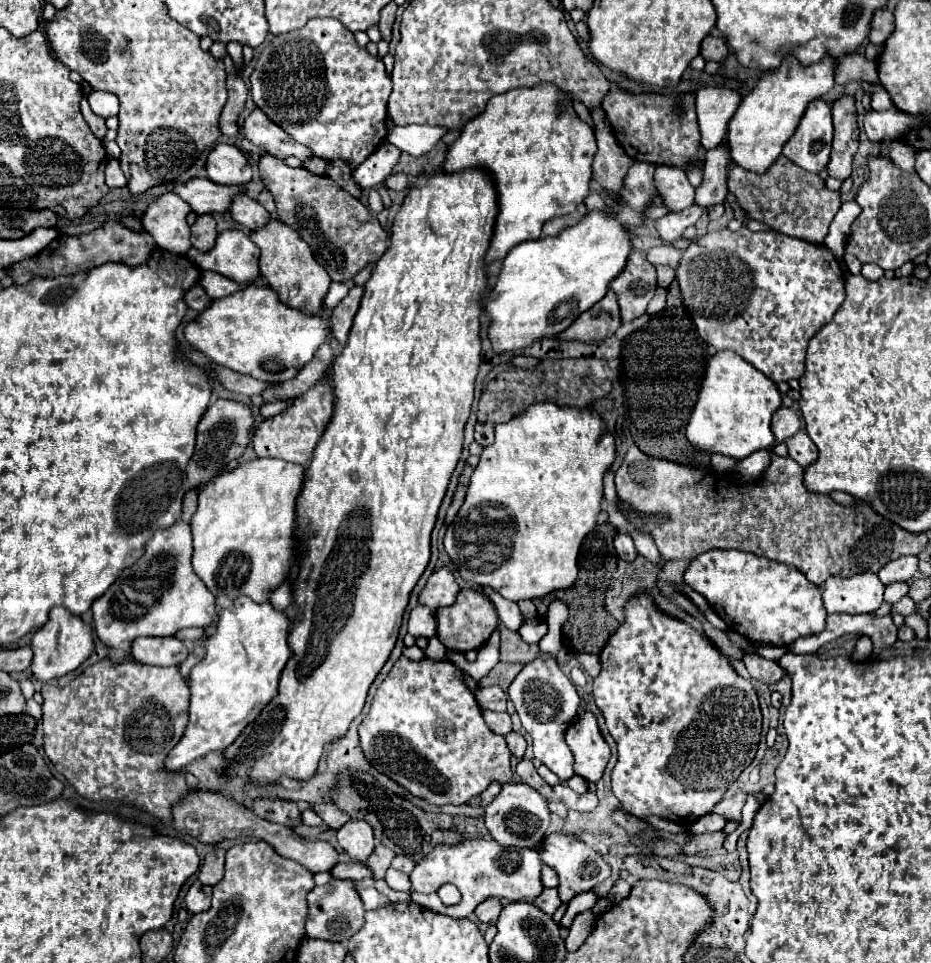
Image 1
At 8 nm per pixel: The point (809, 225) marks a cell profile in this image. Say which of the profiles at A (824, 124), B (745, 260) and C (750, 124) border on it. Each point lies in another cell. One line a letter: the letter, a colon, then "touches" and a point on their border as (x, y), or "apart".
A: touches (798, 165)
B: touches (796, 237)
C: touches (753, 171)

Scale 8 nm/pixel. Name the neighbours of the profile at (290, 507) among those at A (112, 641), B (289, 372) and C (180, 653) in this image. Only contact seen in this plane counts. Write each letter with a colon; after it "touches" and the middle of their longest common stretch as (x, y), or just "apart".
A: touches (192, 566)
B: apart
C: apart

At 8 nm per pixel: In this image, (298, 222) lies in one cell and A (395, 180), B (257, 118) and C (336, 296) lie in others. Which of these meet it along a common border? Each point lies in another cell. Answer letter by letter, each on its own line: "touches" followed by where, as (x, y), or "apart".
A: apart
B: touches (274, 156)
C: touches (339, 282)

